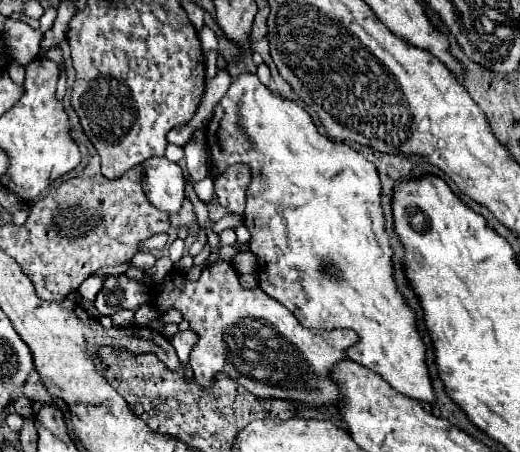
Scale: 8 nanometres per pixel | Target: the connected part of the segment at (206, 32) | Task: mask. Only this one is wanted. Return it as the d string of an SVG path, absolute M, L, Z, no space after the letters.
M202 27L200 31L200 41L202 41L202 49L204 51L212 51L212 49L218 49L218 37L216 33L210 29L210 27Z

